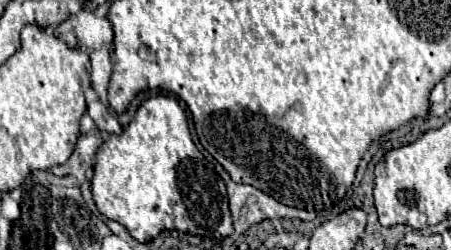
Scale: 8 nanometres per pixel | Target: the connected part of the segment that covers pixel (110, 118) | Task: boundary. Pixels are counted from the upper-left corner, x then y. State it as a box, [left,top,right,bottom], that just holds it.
[87,100,123,134]

